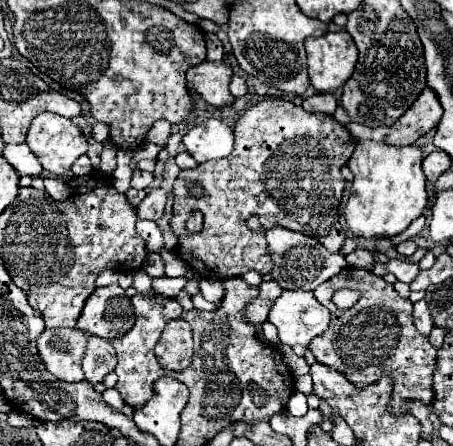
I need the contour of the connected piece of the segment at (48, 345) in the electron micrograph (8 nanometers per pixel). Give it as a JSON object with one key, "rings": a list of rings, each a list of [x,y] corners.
{"rings":[[[49,328],[39,336],[39,356],[47,370],[65,382],[83,380],[81,360],[87,346],[87,334],[77,328]]]}

